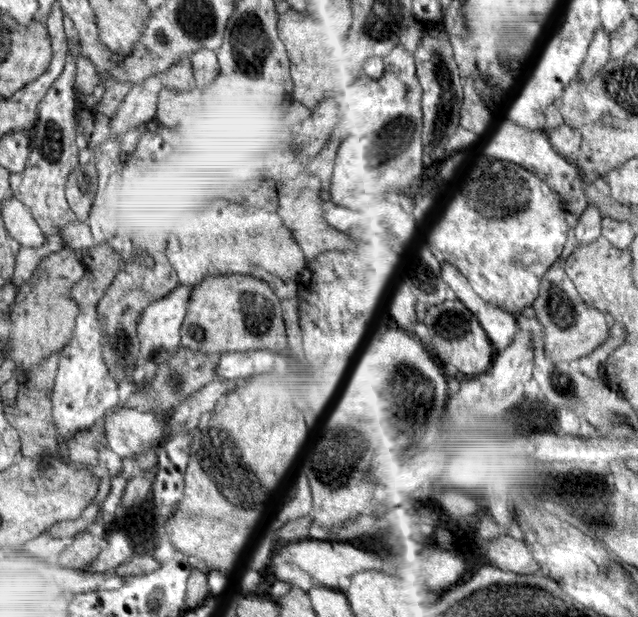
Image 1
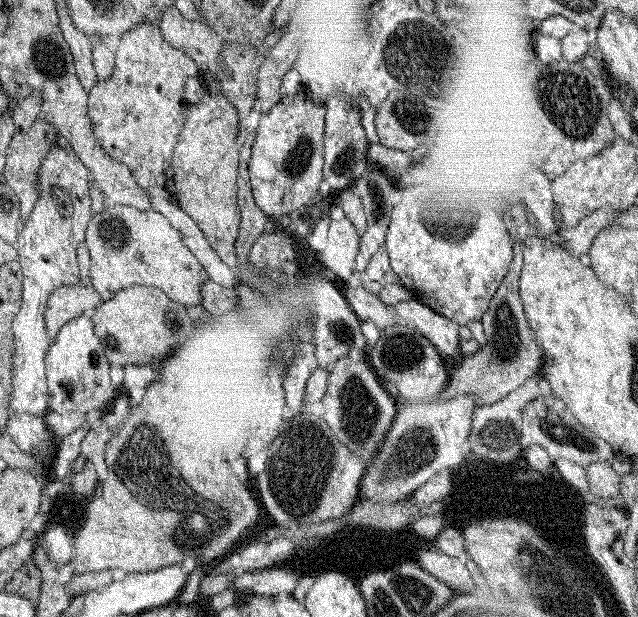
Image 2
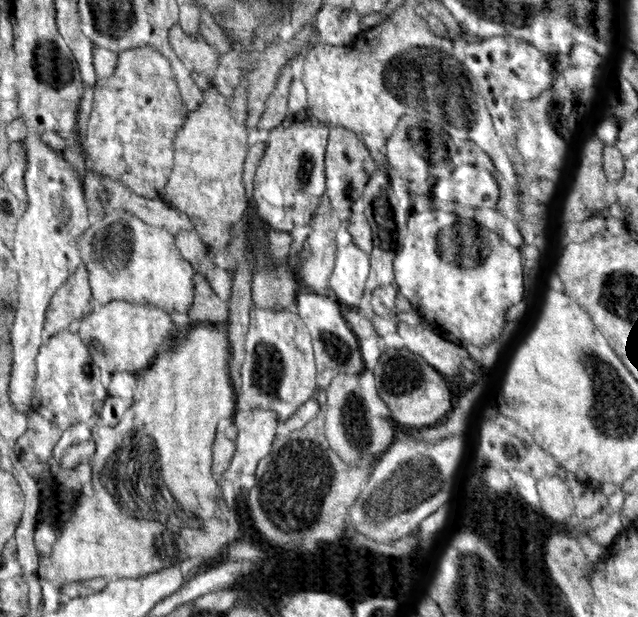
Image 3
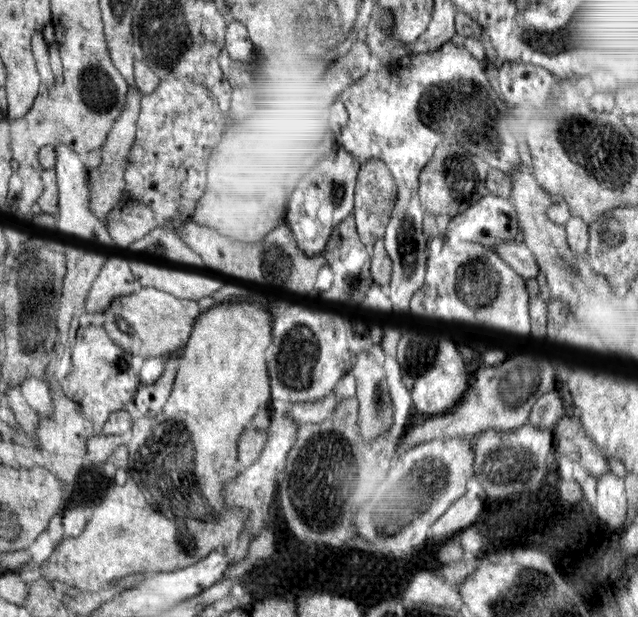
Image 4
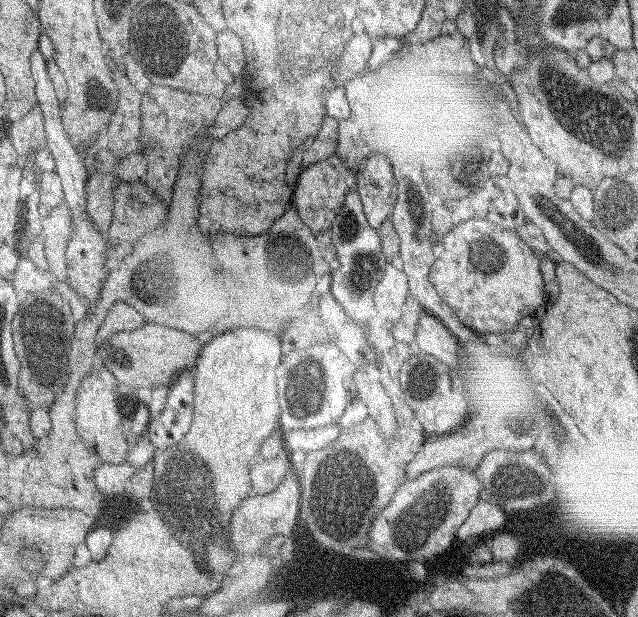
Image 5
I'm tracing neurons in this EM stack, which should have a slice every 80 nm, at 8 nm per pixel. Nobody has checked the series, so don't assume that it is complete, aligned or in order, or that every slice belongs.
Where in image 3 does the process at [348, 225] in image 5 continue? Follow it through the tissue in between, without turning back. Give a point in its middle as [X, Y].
[316, 272]

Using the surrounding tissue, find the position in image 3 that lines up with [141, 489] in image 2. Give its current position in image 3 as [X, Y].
[130, 500]

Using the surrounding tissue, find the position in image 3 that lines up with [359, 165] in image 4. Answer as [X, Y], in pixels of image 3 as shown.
[323, 137]

